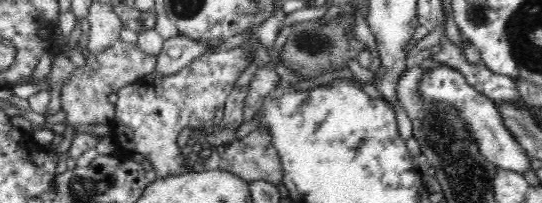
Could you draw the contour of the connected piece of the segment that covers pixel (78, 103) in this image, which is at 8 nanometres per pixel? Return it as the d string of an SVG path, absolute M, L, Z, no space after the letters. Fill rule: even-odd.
M119 40L105 53L91 53L86 58L84 66L77 67L62 86L62 109L66 113L66 129L70 133L79 125L93 123L106 124L111 121L115 113L114 104L109 96L117 89L129 83L141 81L147 74L155 70L157 56L144 53L136 45Z

